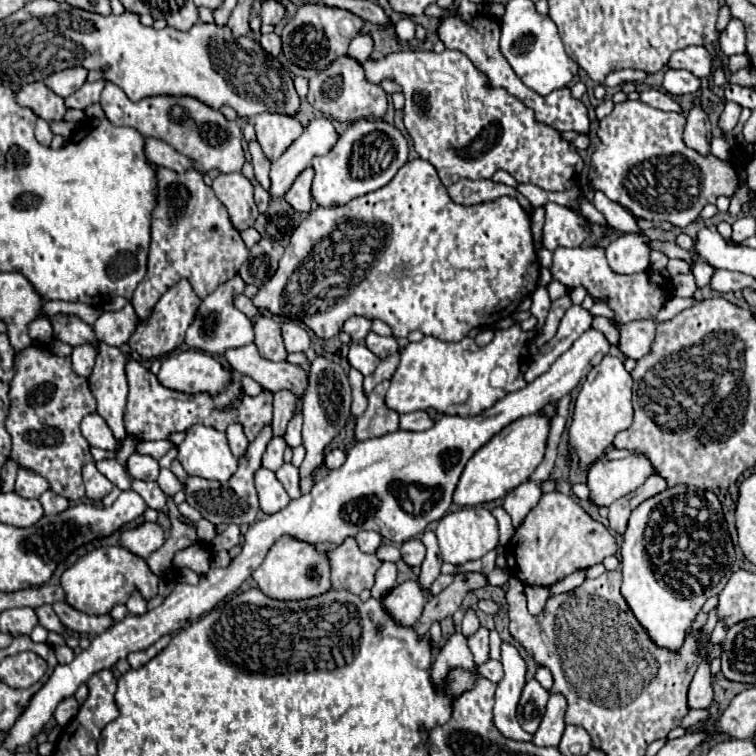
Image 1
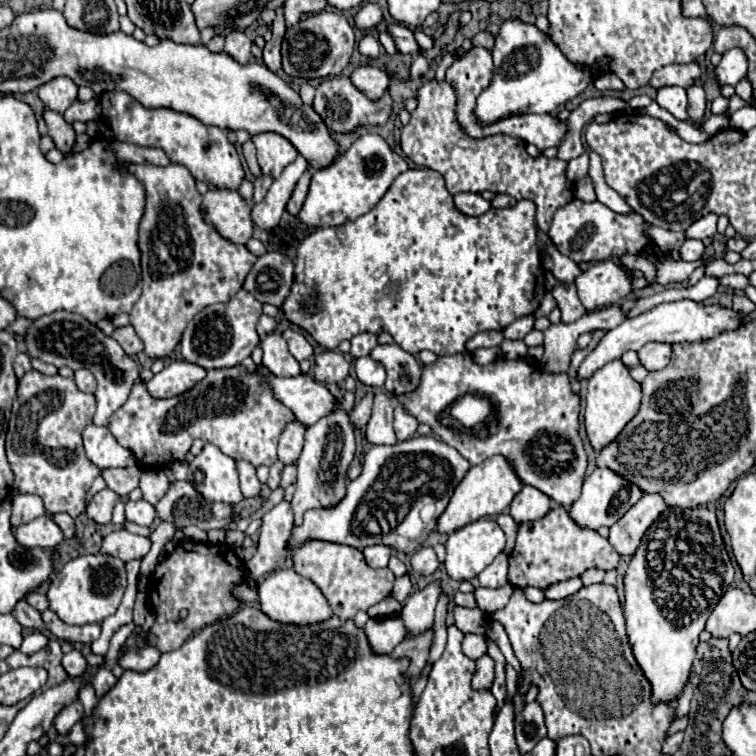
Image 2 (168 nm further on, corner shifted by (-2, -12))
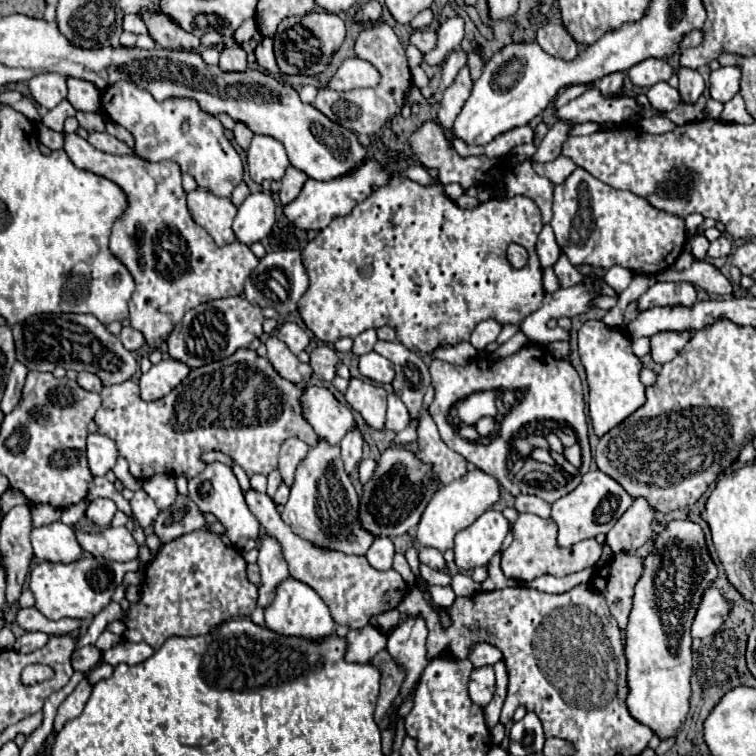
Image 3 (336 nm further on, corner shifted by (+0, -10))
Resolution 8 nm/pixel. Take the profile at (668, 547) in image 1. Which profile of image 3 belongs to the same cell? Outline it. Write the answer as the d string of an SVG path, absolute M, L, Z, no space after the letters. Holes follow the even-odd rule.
M683 522L683 538L677 538L677 532L669 534L669 538L655 538L651 550L655 558L643 558L643 574L635 584L629 622L623 630L627 634L625 656L629 668L627 682L631 686L627 708L637 722L649 726L659 738L677 734L685 722L691 696L689 678L693 673L691 624L705 590L719 576L707 550L703 528L695 522L691 526L693 534L687 534L689 528Z

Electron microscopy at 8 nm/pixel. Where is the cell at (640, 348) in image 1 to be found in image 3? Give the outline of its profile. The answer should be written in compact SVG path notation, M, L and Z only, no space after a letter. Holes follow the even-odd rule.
M655 334L651 338L651 358L655 364L665 364L683 350L689 334Z

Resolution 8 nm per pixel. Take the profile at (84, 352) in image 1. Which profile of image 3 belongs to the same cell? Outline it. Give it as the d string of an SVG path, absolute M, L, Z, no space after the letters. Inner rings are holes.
M79 372L77 376L77 384L83 388L83 390L89 390L89 392L101 392L101 380L91 374L91 372Z

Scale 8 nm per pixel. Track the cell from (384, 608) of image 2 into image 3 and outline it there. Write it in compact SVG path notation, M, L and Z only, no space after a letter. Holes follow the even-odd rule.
M393 608L389 612L381 612L375 618L371 618L371 624L379 626L379 630L383 630L383 632L391 632L399 624L399 620L401 620L401 614L397 608Z

